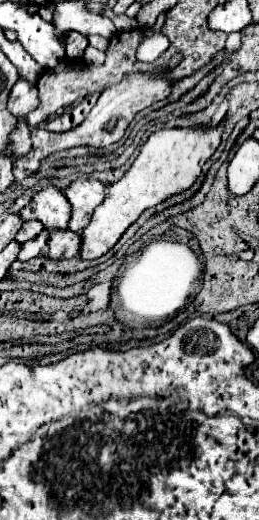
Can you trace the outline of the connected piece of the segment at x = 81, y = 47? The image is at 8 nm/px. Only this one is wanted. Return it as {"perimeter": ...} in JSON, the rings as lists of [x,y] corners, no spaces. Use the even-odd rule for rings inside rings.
{"perimeter":[[[67,32],[67,34],[65,34],[67,58],[71,58],[71,60],[81,60],[87,44],[89,44],[89,42],[87,42],[87,36],[83,36],[83,34],[79,34],[79,32]]]}

